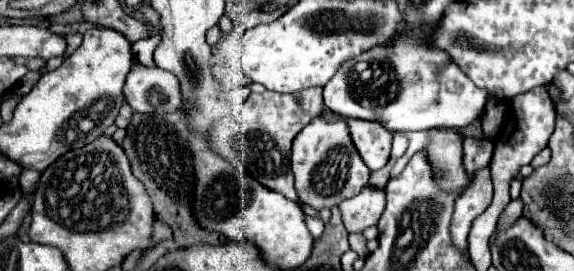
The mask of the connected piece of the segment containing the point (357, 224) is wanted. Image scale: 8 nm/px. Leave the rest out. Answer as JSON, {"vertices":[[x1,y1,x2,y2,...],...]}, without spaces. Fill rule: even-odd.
{"vertices":[[366,186,358,196,340,204,346,230,348,232,364,232,366,228,374,226,380,220,384,206,386,206,384,190]]}

